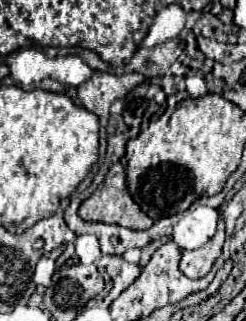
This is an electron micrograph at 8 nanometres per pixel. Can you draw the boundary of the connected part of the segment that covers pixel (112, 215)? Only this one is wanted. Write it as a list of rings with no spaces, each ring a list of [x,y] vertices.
[[[115,163],[95,193],[81,203],[79,217],[85,221],[117,223],[129,229],[149,229],[153,225],[153,219],[129,195],[123,163]]]

